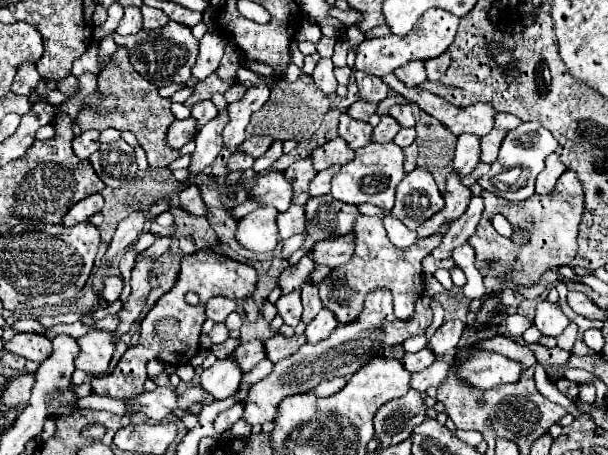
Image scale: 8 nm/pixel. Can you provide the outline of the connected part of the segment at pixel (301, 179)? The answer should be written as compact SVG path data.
M303 158L303 160L297 160L295 164L291 164L283 176L287 178L287 182L293 186L293 204L305 204L309 200L309 184L311 184L311 178L317 176L313 164L311 164L311 158Z

